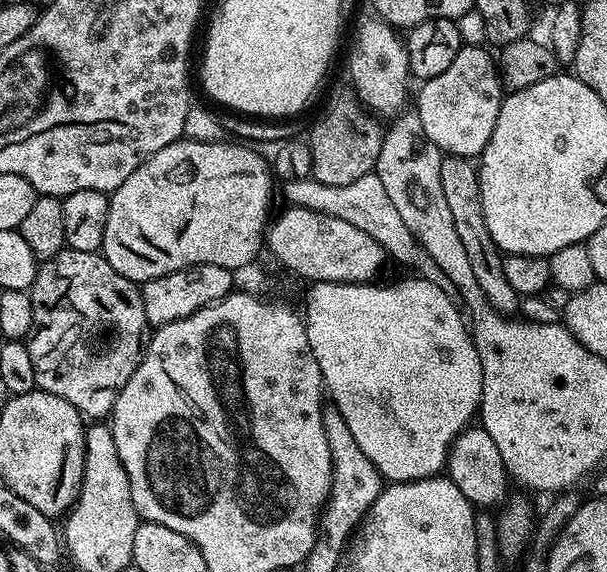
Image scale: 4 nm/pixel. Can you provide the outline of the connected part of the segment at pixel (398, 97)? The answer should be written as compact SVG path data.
M372 16L369 22L360 26L356 39L352 42L352 51L348 54L348 74L352 77L351 89L357 98L373 115L399 115L404 105L409 105L408 82L412 69L408 63L408 47L405 39L398 35L397 27L379 16Z

